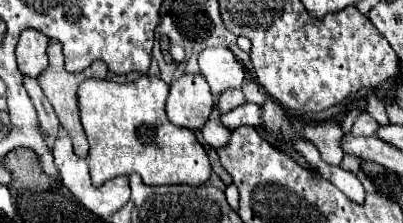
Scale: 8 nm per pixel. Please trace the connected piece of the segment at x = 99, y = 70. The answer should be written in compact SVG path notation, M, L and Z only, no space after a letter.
M50 42L50 46L48 46L48 56L50 56L50 64L48 64L48 68L38 76L38 82L40 82L40 86L42 86L42 90L44 90L44 94L46 94L46 98L48 98L48 102L52 104L52 108L54 108L54 112L56 112L56 116L60 118L60 124L62 124L62 128L68 132L68 136L72 138L72 142L74 142L74 152L78 152L78 156L82 156L82 158L86 158L88 156L88 142L86 142L86 134L84 134L84 128L82 128L82 122L80 122L80 112L78 112L78 86L86 80L86 78L106 78L106 74L108 74L108 66L102 62L102 60L98 60L98 62L94 62L88 70L84 70L84 72L80 72L80 74L70 74L70 72L66 72L64 70L64 54L62 54L62 46L58 44L58 42Z

